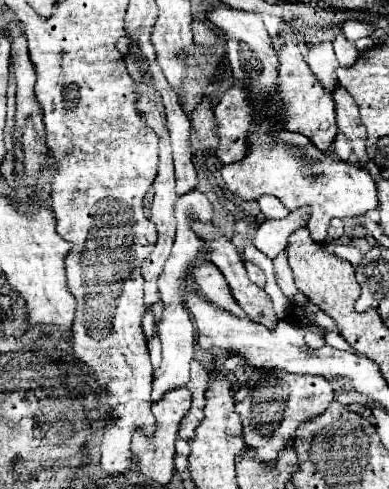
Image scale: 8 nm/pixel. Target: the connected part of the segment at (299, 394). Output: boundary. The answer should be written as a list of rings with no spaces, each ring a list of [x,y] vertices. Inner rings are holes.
[[[288,371],[264,373],[264,383],[248,383],[250,395],[244,401],[236,403],[236,411],[242,419],[242,437],[246,447],[256,447],[256,455],[266,461],[274,461],[280,451],[296,441],[298,425],[322,415],[334,399],[334,385],[320,375],[296,375]],[[272,381],[272,383],[270,383]]]

